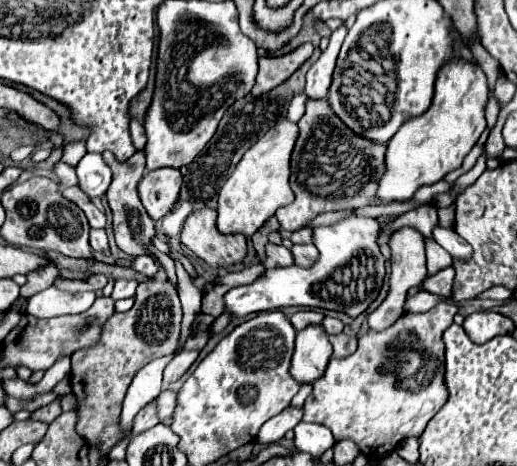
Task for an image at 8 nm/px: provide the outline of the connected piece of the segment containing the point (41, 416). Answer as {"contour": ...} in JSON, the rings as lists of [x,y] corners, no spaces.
{"contour":[[[53,401],[51,405],[47,407],[41,407],[37,411],[31,413],[31,419],[37,419],[37,421],[45,421],[45,423],[51,423],[57,415],[61,413],[61,407],[59,407],[59,401]]]}

